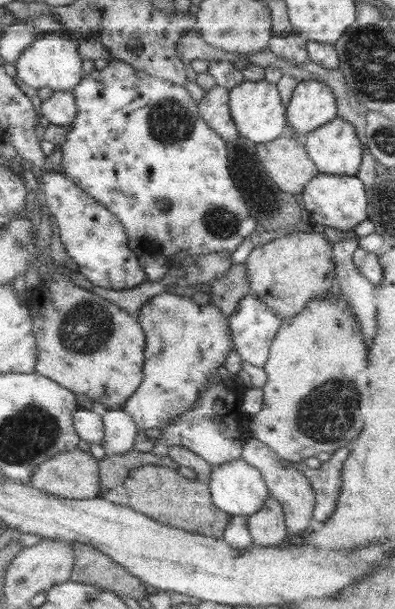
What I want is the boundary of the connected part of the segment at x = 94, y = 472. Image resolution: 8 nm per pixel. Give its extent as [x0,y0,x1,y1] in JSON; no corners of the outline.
[32,448,102,500]

